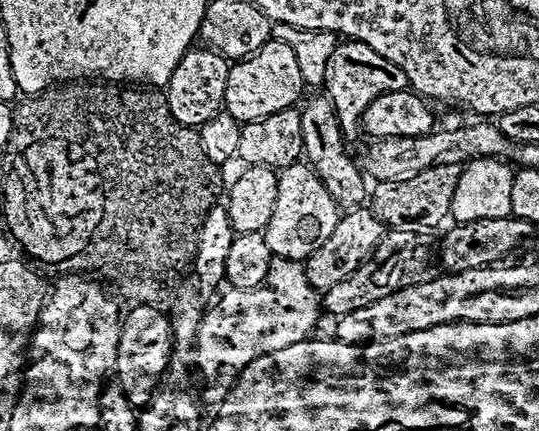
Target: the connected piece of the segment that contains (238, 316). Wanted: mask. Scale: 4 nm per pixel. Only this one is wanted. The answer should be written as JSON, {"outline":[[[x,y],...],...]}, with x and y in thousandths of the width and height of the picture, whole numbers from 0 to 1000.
{"outline":[[[505,599],[499,636],[484,666],[429,671],[406,712],[362,759],[356,840],[375,877],[373,930],[404,942],[430,905],[447,861],[469,835],[573,787],[590,752],[586,696],[564,657],[560,613],[521,599]]]}

